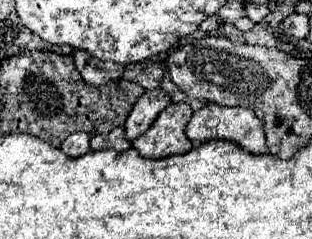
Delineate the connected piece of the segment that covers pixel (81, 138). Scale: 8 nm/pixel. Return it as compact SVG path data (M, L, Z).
M73 132L63 144L61 144L61 150L67 154L67 156L83 156L89 152L89 140L91 136L85 134L85 132Z

